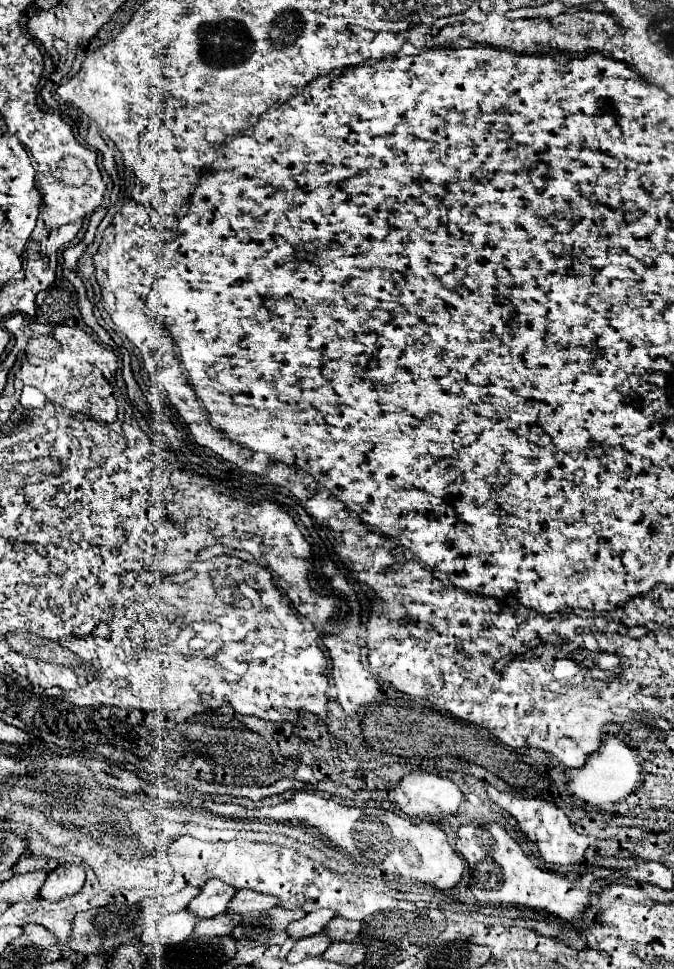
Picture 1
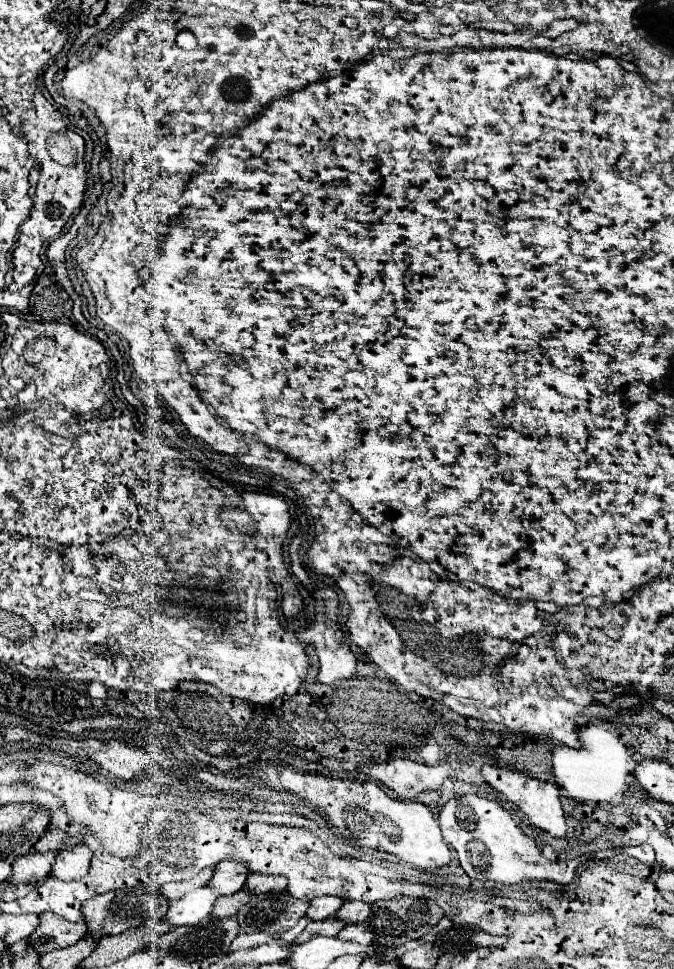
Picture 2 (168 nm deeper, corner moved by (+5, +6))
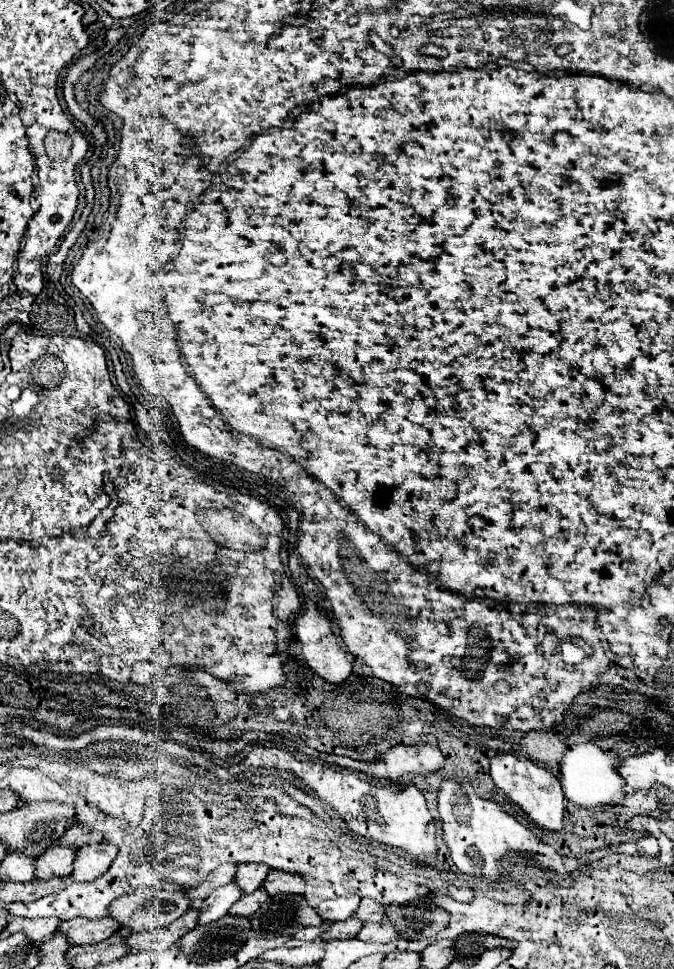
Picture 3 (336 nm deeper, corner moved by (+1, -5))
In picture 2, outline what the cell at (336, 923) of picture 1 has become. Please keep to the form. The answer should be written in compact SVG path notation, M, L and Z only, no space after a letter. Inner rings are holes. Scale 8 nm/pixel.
M345 901L343 907L337 911L337 917L347 921L347 923L353 923L353 921L365 921L371 913L371 907L369 903L365 901Z

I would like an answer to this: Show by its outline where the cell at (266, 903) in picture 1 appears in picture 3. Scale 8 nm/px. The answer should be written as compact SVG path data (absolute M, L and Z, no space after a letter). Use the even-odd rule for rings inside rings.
M269 874L263 882L263 888L269 896L275 894L303 894L305 882L297 874Z

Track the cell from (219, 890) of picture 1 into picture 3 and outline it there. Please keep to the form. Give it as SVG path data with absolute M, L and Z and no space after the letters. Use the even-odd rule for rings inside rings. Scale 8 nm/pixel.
M239 864L237 866L237 874L235 874L235 882L241 890L241 894L251 894L257 888L261 888L265 876L267 876L269 868L265 868L265 864Z

